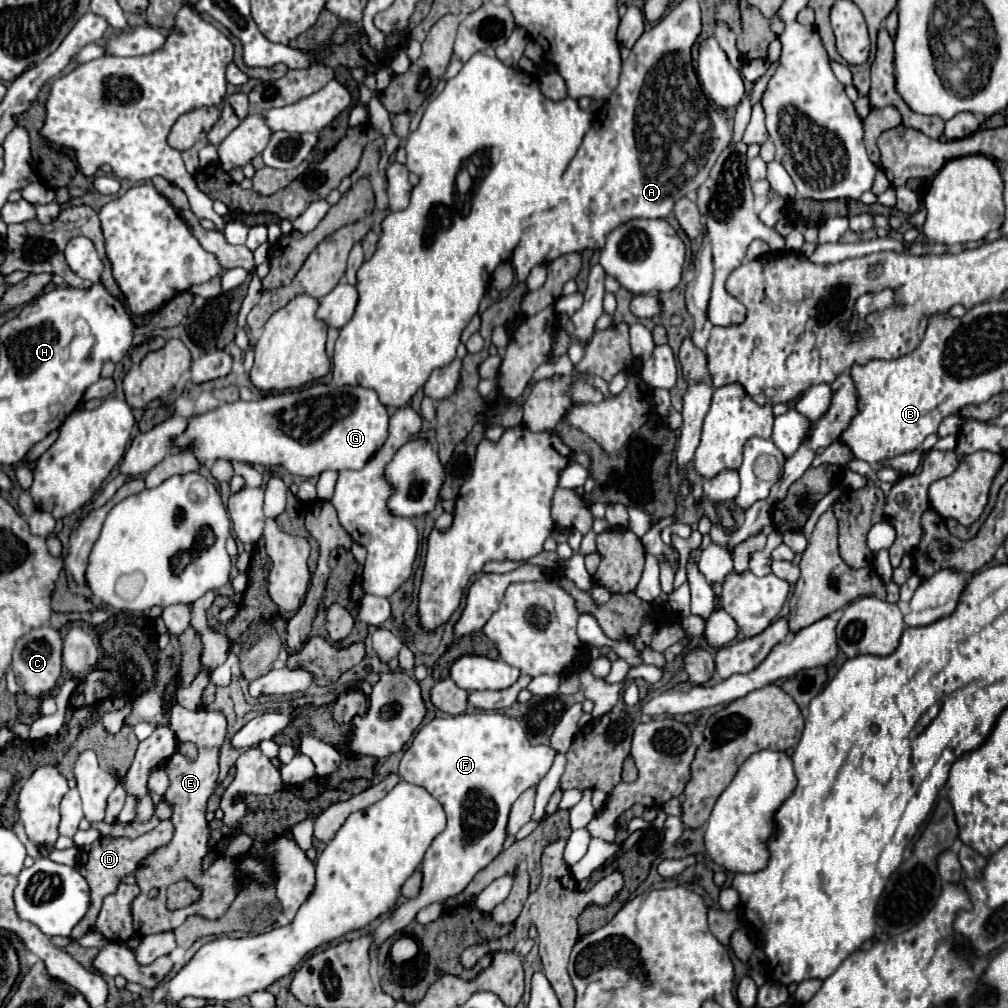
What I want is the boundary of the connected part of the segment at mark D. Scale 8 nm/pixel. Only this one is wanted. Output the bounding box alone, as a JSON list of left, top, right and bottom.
[72,821,174,941]

